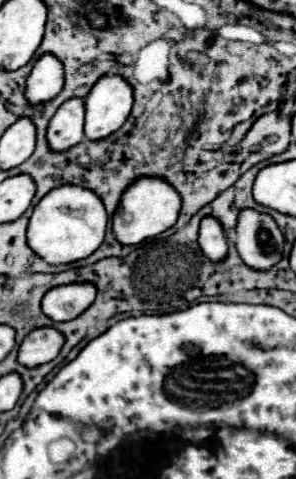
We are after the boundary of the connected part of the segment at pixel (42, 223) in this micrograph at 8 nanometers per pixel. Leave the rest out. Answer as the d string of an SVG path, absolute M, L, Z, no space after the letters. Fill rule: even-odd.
M61 185L59 189L51 189L35 205L27 227L27 243L49 263L61 265L79 261L89 257L103 243L107 221L109 217L99 195L79 185Z

